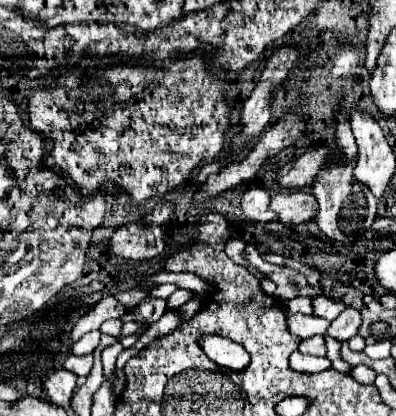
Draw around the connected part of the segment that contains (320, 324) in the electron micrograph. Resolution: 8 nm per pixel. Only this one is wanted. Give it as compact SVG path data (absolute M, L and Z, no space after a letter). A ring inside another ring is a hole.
M288 314L288 330L298 338L310 338L316 334L326 334L326 328L330 326L328 320L306 316L306 314Z

